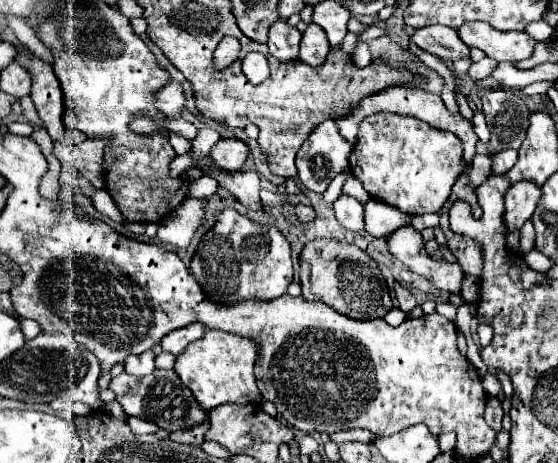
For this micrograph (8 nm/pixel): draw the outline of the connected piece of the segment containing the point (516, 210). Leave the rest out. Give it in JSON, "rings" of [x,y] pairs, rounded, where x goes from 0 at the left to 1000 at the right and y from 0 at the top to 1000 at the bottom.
{"rings":[[[925,393],[910,406],[903,428],[907,505],[918,497],[932,497],[935,484],[950,475],[968,423],[971,423],[971,410],[953,393]]]}

